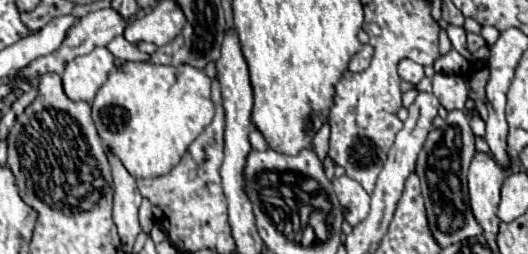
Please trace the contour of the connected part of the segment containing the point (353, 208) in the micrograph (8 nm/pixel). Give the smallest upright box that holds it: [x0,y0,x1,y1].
[332,175,370,227]

